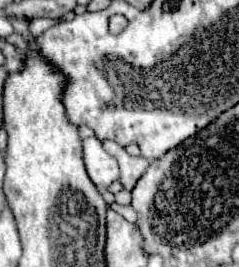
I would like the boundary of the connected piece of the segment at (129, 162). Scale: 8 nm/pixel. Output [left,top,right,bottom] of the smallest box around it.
[102,140,148,192]

